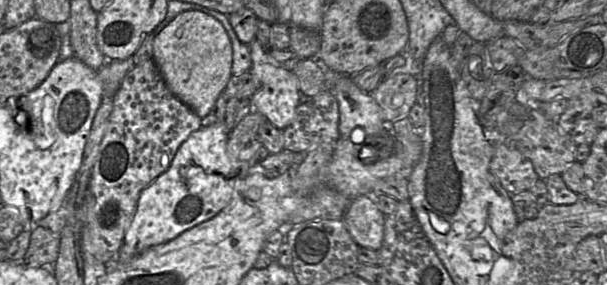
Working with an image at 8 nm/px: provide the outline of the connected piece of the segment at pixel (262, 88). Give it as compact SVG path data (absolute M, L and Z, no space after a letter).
M257 39L250 42L249 48L251 57L249 72L254 81L254 93L250 98L252 111L265 116L278 129L284 129L292 121L295 109L300 104L298 79L292 71L276 65Z

